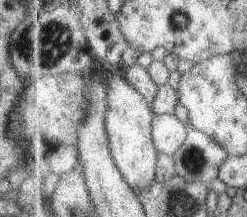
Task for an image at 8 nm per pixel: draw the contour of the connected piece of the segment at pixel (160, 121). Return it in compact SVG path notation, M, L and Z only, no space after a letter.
M172 113L156 114L154 122L156 146L161 154L175 155L189 137L190 128Z

